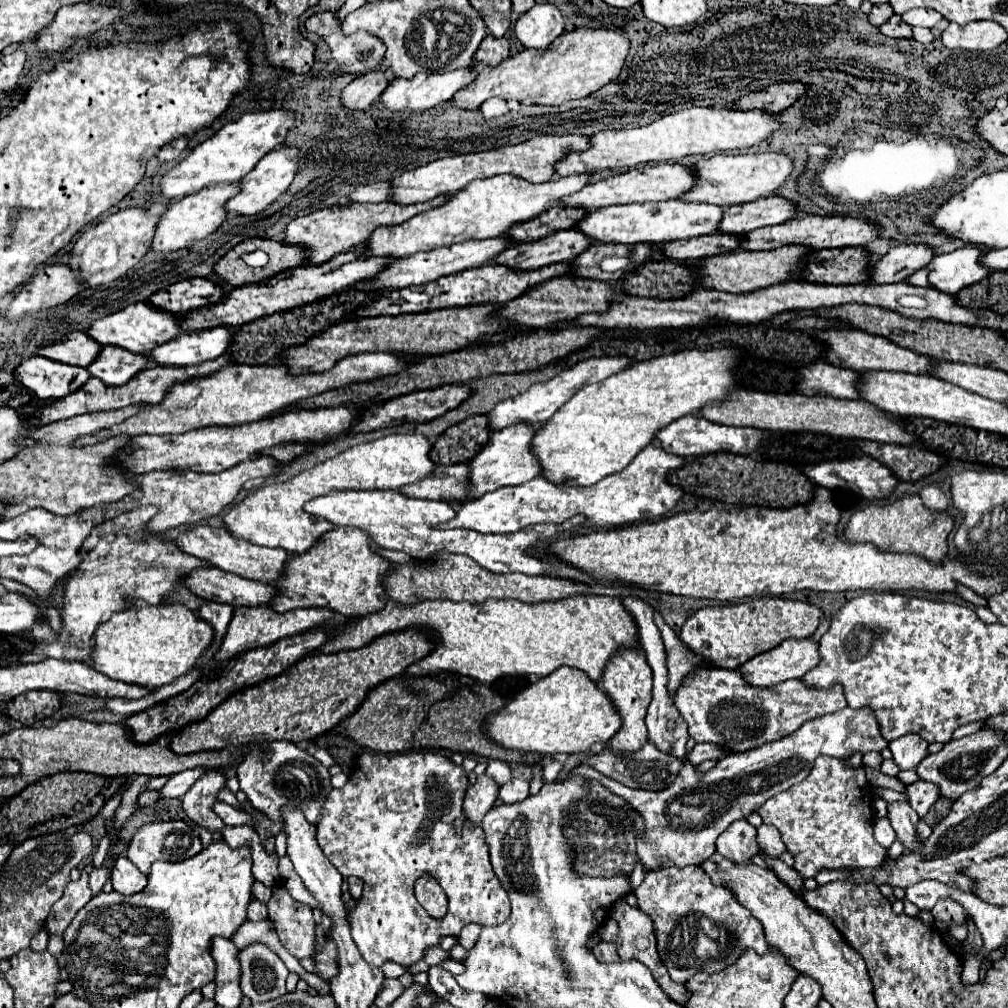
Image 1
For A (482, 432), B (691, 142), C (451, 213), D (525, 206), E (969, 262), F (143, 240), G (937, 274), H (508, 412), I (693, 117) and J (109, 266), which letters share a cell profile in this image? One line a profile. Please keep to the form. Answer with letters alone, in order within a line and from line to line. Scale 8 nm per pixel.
A
B I
C D
E G
F J
H

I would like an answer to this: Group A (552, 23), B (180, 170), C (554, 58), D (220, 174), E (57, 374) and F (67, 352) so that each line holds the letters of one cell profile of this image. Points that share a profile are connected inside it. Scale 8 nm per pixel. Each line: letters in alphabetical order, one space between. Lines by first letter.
A
B D
C
E
F

